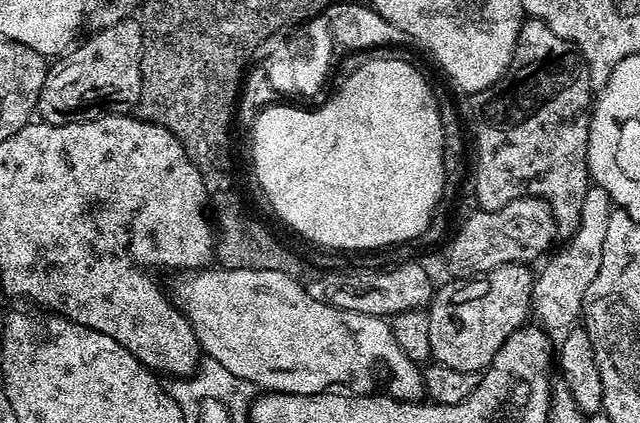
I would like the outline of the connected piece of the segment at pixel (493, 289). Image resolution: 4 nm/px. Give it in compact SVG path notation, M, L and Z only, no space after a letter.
M521 262L504 264L500 268L492 268L487 274L479 274L476 278L449 280L434 291L428 303L428 329L430 329L434 362L444 364L448 368L460 368L460 372L481 372L493 362L496 352L522 326L527 325L531 317L531 298L535 284L535 271Z

